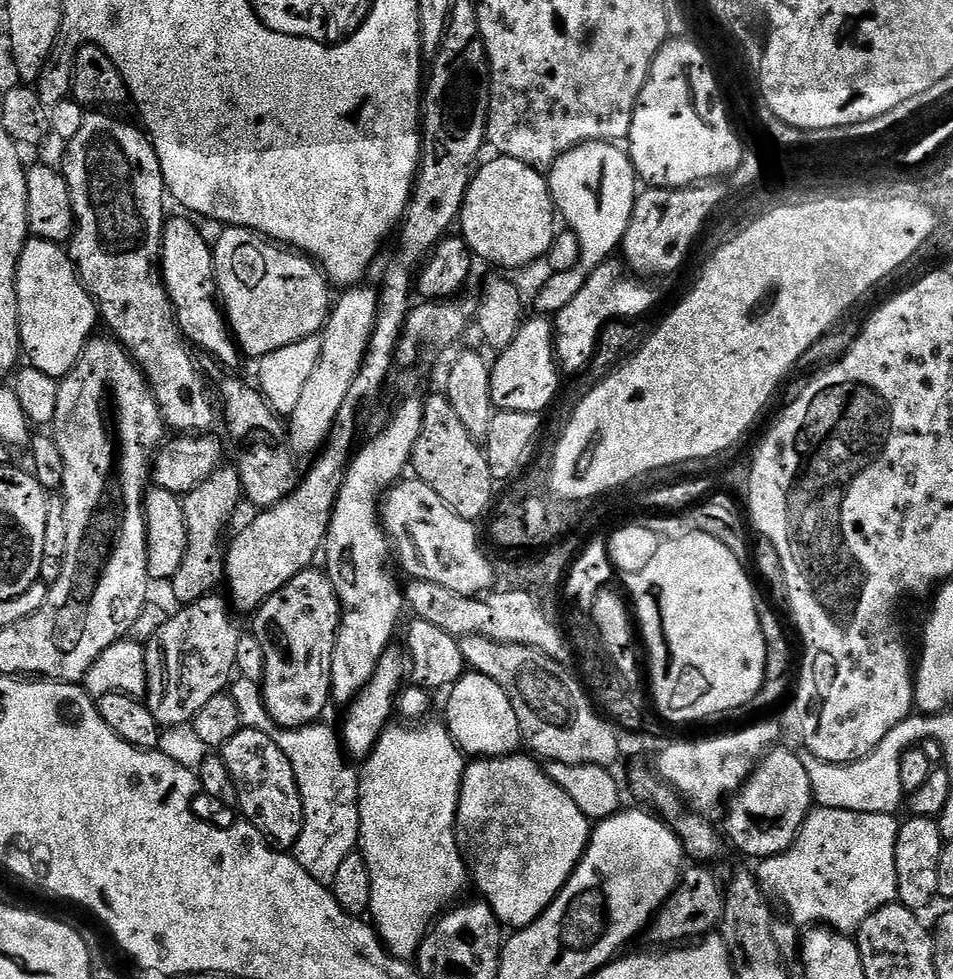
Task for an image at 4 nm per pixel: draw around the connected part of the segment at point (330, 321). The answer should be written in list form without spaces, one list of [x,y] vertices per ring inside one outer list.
[[[352,286],[341,291],[344,293],[340,301],[331,305],[320,341],[320,361],[314,366],[302,395],[298,397],[298,406],[294,406],[286,424],[286,443],[297,457],[311,457],[323,449],[338,418],[338,410],[342,410],[342,402],[346,402],[346,394],[350,394],[350,382],[354,382],[362,366],[374,330],[378,303],[377,289],[364,287]]]

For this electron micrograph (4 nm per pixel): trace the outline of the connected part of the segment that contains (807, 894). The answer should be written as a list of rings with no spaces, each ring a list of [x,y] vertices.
[[[819,806],[813,807],[808,817],[804,819],[800,832],[796,835],[796,841],[793,842],[787,850],[777,856],[770,856],[767,860],[759,861],[758,867],[755,869],[754,875],[760,882],[760,889],[768,897],[769,901],[778,903],[784,907],[784,912],[796,924],[804,924],[803,926],[823,926],[831,928],[833,932],[842,932],[845,934],[855,933],[862,926],[862,922],[866,922],[866,918],[870,918],[870,914],[874,914],[879,908],[885,908],[887,904],[893,903],[897,899],[896,894],[896,843],[898,842],[898,834],[900,833],[901,821],[895,820],[892,814],[888,812],[875,812],[874,814],[862,814],[854,810],[830,810]]]

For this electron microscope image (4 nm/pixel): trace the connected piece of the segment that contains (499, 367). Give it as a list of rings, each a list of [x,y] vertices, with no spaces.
[[[536,314],[521,323],[518,334],[510,346],[506,346],[491,365],[490,394],[492,405],[501,412],[522,410],[543,413],[543,408],[552,404],[556,391],[560,388],[562,373],[556,362],[554,347],[554,324],[551,319]]]

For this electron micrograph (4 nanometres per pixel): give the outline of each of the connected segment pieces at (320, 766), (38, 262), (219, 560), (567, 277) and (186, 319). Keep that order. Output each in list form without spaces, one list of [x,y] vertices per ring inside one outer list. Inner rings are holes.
[[[240,676],[230,684],[234,706],[238,706],[238,718],[245,728],[257,728],[270,736],[286,754],[298,782],[298,794],[302,798],[304,821],[302,834],[298,834],[295,846],[290,849],[298,866],[310,874],[319,884],[331,885],[334,874],[342,867],[343,860],[357,851],[360,843],[360,777],[351,768],[340,738],[324,722],[306,724],[301,728],[279,728],[272,721],[264,705],[264,693],[255,680]]]
[[[29,239],[16,267],[16,297],[20,315],[20,347],[26,360],[28,356],[27,363],[42,370],[42,374],[57,378],[67,376],[84,352],[86,341],[97,331],[96,320],[98,324],[98,305],[87,288],[80,283],[71,255],[61,245],[49,240]]]
[[[221,466],[210,473],[198,486],[194,486],[192,492],[183,493],[182,503],[184,517],[186,518],[186,556],[182,558],[182,564],[172,576],[170,587],[172,596],[177,600],[177,605],[192,604],[195,600],[209,595],[216,583],[225,579],[224,557],[225,545],[220,545],[220,539],[224,536],[224,527],[228,519],[236,512],[236,507],[242,504],[240,491],[240,476],[235,467]]]
[[[606,140],[586,142],[562,153],[546,179],[559,219],[568,223],[565,225],[576,235],[580,247],[580,262],[565,272],[552,272],[536,296],[537,313],[555,314],[570,306],[590,274],[609,263],[612,251],[623,245],[626,226],[630,226],[636,205],[638,179],[628,152],[619,143]]]
[[[169,215],[160,239],[160,275],[168,291],[168,301],[176,312],[176,325],[189,345],[209,352],[220,364],[232,370],[242,353],[229,329],[216,291],[216,257],[213,245],[196,229],[197,221],[187,215]],[[188,219],[188,220],[187,220]],[[193,220],[193,221],[192,221]]]

